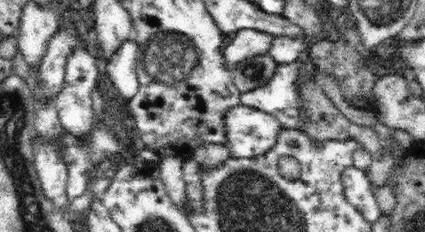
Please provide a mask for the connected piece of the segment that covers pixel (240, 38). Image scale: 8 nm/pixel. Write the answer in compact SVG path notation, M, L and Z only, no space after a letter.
M244 29L231 36L230 42L224 49L224 57L230 68L241 60L254 55L266 55L272 46L274 35L254 29Z

